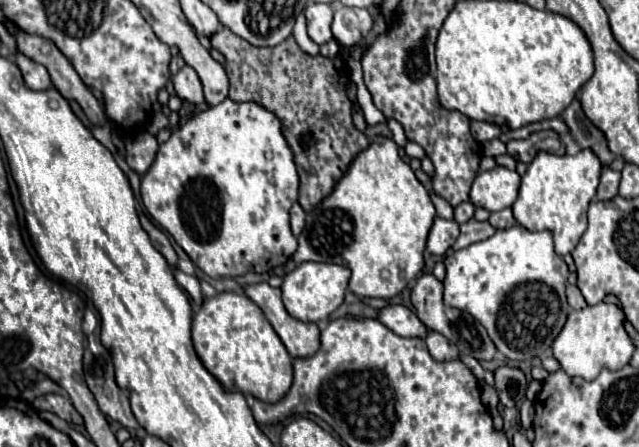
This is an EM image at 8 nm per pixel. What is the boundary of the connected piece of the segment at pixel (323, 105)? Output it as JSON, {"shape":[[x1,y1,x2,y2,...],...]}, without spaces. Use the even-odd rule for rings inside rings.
{"shape":[[219,28,219,32,211,36,211,44,225,56,225,72,231,84,229,98,235,102,257,102,263,108,269,108,283,122,283,134,295,154,295,164,301,176,299,204,305,208,305,212,313,210,323,198,333,192,335,184,347,172,355,156,369,146,367,136,359,132,351,122,351,102,347,98,345,86,339,84,347,80,345,62,341,58,325,58,321,54,309,56,297,46,293,36,273,48,255,48,247,40,241,40,237,34,233,34,229,28]]}

